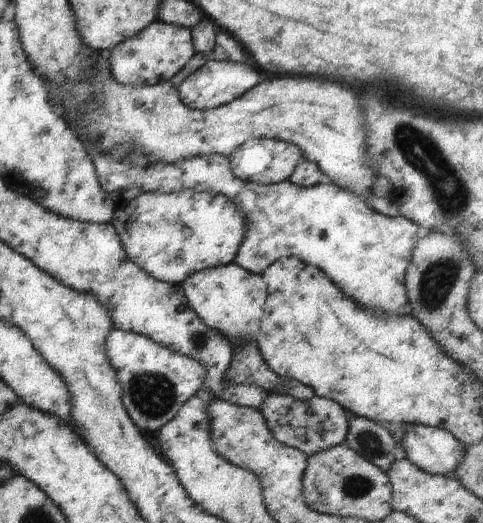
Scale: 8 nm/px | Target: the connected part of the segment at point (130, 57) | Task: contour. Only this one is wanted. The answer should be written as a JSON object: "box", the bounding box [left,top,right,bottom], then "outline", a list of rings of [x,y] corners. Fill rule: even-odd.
{"box":[106,21,195,86],"outline":[[[153,21],[135,36],[119,42],[106,52],[109,73],[117,84],[150,86],[169,81],[195,54],[190,30],[162,21]]]}

